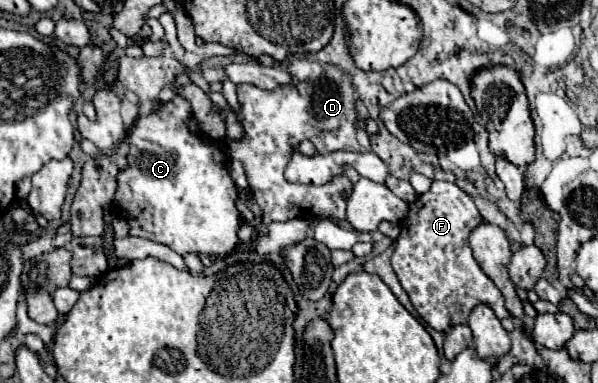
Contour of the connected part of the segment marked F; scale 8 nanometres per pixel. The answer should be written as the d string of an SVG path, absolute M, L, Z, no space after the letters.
M432 181L432 187L418 195L414 203L410 203L410 213L402 221L402 231L400 237L394 243L394 253L392 253L392 267L396 277L400 279L402 287L410 295L412 305L416 307L418 315L436 331L446 331L452 323L468 323L468 315L476 303L486 303L492 307L498 319L510 317L504 297L494 285L494 281L480 269L478 261L472 255L472 249L468 245L468 235L474 227L482 223L482 215L478 213L474 201L468 197L464 189L460 189L456 183L448 181Z

